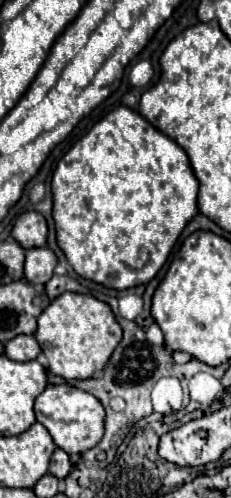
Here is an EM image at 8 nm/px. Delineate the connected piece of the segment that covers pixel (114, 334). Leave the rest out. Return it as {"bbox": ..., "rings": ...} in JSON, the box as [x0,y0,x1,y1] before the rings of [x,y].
{"bbox":[34,292,122,380],"rings":[[[64,292],[54,298],[38,316],[38,328],[34,338],[38,340],[42,354],[48,358],[48,372],[64,380],[86,380],[96,370],[102,370],[112,356],[112,348],[120,342],[122,328],[118,326],[108,304],[82,294]]]}

